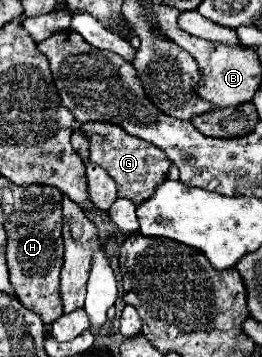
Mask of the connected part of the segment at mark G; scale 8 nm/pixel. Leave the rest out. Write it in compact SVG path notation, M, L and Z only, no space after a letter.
M89 122L89 124L83 124L79 130L85 132L91 140L89 142L91 160L95 164L103 166L107 170L107 174L117 182L117 194L121 198L129 198L137 206L137 204L145 202L147 198L151 198L153 190L157 190L157 186L161 182L165 182L171 162L161 148L157 148L141 138L129 136L123 128L119 128L115 124L107 124L107 122Z

